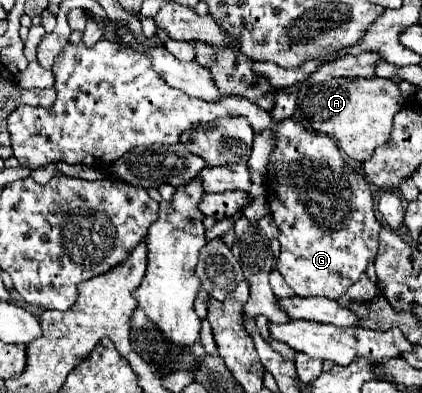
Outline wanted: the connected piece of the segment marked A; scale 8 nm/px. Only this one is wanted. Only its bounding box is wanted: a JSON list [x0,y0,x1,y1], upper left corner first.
[302,77,404,161]

